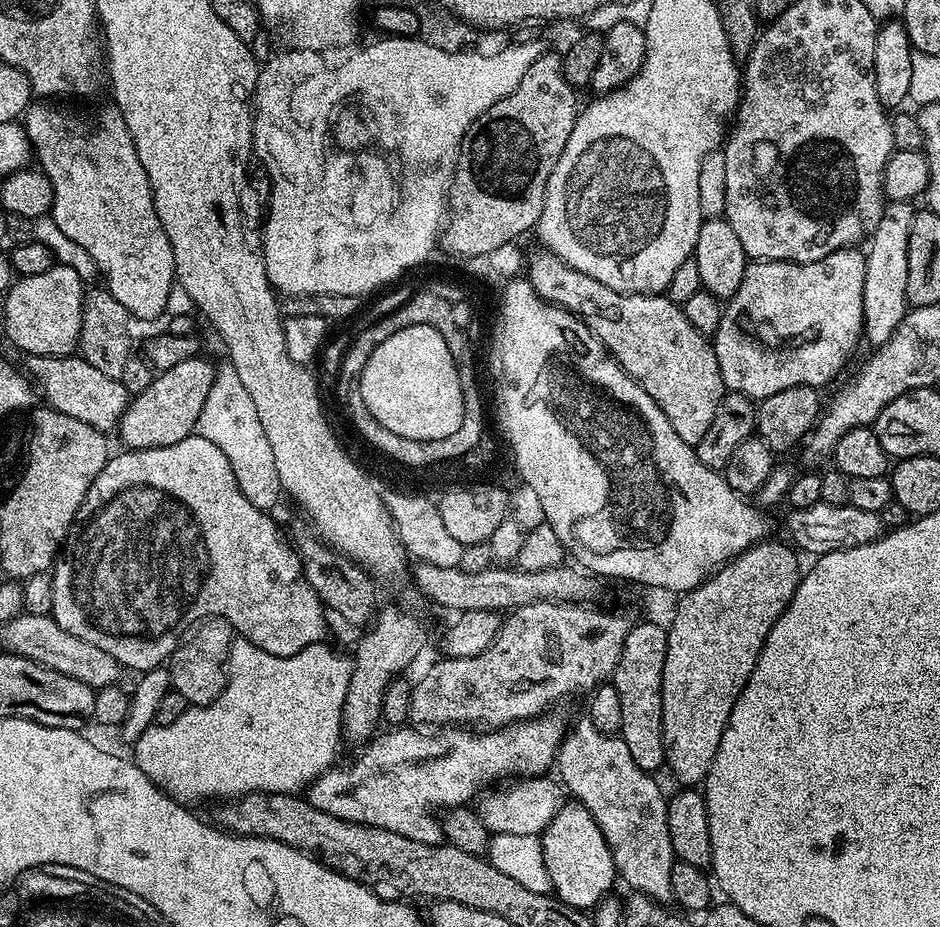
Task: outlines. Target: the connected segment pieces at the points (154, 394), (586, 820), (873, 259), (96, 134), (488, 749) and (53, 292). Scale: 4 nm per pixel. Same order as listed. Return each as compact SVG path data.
M199 355L192 356L186 362L178 362L178 366L170 366L170 370L153 375L150 386L129 399L128 409L118 425L125 449L174 446L174 442L182 442L182 438L195 433L198 414L202 414L217 369L215 363L200 359Z
M565 802L560 805L558 814L545 826L540 836L542 858L550 874L552 892L557 900L572 908L581 910L595 909L596 905L613 891L612 883L617 883L618 873L610 846L598 830L598 822L579 802Z
M892 202L884 209L884 217L872 231L866 244L864 265L866 282L862 290L864 307L863 339L868 339L872 346L885 344L902 322L904 313L910 305L906 298L906 258L910 246L910 226L914 215L913 205L908 202Z
M48 102L29 104L22 117L22 123L28 140L34 149L39 171L45 172L54 186L54 202L51 218L90 258L94 258L99 275L104 276L106 291L122 306L129 317L140 320L156 320L168 308L168 299L174 292L176 267L174 254L170 246L170 238L166 238L166 230L156 213L152 187L146 178L146 170L142 170L142 162L138 162L138 154L134 150L134 138L130 138L130 130L115 106L108 106L93 116L79 116L76 112L63 112L60 108L51 108Z
M543 714L535 719L523 720L520 723L509 724L507 727L499 727L495 730L481 731L481 736L475 736L475 731L469 730L464 726L396 726L391 730L377 735L375 738L367 741L363 745L360 757L353 764L337 763L328 771L316 777L306 789L306 798L310 802L310 806L314 806L318 810L322 810L322 814L334 814L334 818L342 818L346 822L354 822L355 824L365 824L366 826L374 826L382 830L394 830L394 834L402 834L402 838L414 838L414 842L426 842L427 844L443 844L445 843L444 831L440 829L440 822L437 813L432 813L435 808L446 810L450 807L459 807L467 805L470 801L470 794L474 794L478 790L478 786L486 784L498 778L512 776L508 778L527 778L530 776L543 776L555 765L556 755L560 749L560 743L564 740L566 731L566 723L560 716L550 716L551 714Z
M53 263L50 270L42 274L21 276L3 293L4 296L4 332L16 348L21 348L28 356L71 356L77 351L82 326L82 310L86 295L85 281L70 270L70 266Z

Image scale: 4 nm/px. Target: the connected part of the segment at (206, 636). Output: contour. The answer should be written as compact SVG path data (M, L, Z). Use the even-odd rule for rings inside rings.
M213 616L203 621L187 637L188 644L175 645L176 652L174 648L167 670L172 675L172 688L182 694L182 698L186 698L189 705L209 704L218 698L218 694L222 694L224 684L228 680L226 665L233 639L234 629L231 622L220 616Z

